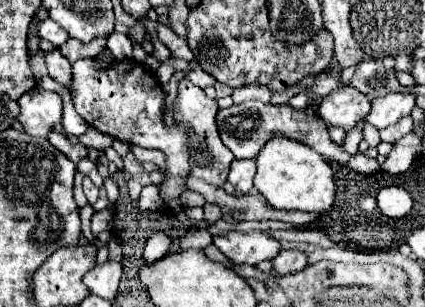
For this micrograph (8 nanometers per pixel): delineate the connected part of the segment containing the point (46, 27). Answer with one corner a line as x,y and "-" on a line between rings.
45,19
45,21
41,23
41,27
39,27
39,35
41,35
41,39
53,43
55,47
61,47
61,45
69,39
67,31
61,29
61,27
59,27
55,21
51,21
51,19

